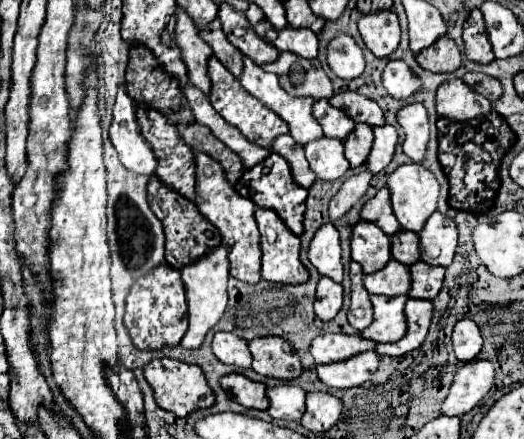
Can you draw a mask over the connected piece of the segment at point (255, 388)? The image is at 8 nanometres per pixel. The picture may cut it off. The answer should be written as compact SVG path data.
M228 374L222 376L220 388L228 392L234 402L246 406L246 408L256 408L256 410L266 410L268 400L266 400L266 386L260 382L252 382L242 374Z

